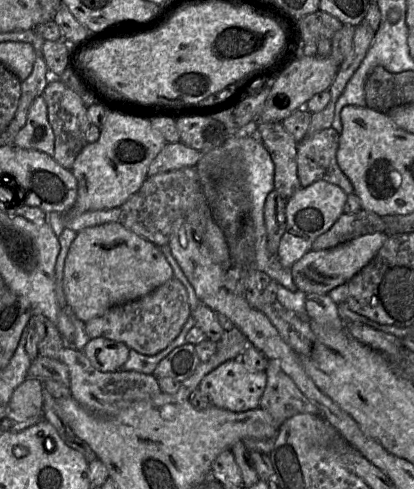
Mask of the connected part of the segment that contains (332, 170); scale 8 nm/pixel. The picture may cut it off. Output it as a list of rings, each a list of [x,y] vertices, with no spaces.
[[[333,128],[318,131],[312,135],[307,135],[297,143],[297,174],[302,187],[307,187],[312,183],[323,180],[338,185],[347,195],[354,193],[354,187],[350,180],[340,169],[336,153],[339,145],[339,133]]]

